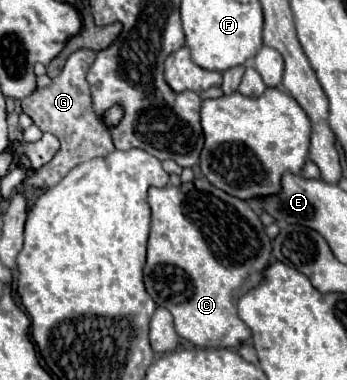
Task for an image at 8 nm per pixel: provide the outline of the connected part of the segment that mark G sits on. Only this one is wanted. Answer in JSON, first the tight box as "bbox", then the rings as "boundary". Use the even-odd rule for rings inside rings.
{"bbox":[22,49,122,187],"boundary":[[[78,49],[76,53],[72,53],[68,57],[64,69],[60,71],[58,77],[52,79],[52,83],[48,87],[36,89],[32,95],[22,99],[22,111],[32,117],[34,125],[40,131],[48,131],[48,133],[56,135],[60,139],[60,143],[62,143],[58,155],[50,163],[40,167],[34,175],[30,175],[26,179],[28,185],[52,187],[62,177],[66,177],[66,173],[72,171],[76,165],[80,165],[80,163],[84,163],[88,159],[94,159],[94,157],[106,157],[116,149],[114,143],[112,143],[108,127],[116,125],[122,119],[122,109],[120,107],[112,107],[106,113],[106,125],[102,125],[98,121],[96,113],[92,111],[92,99],[90,99],[90,89],[88,89],[88,83],[86,83],[86,71],[94,63],[94,57],[96,57],[94,51]]]}

